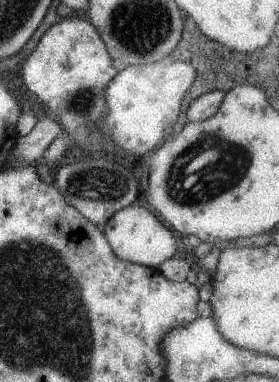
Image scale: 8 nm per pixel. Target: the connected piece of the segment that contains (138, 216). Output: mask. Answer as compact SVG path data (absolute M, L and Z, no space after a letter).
M131 203L106 220L102 230L117 258L133 264L156 268L160 262L176 255L175 239L173 239L171 230L165 227L166 225L155 218L154 212L148 206L137 206Z

